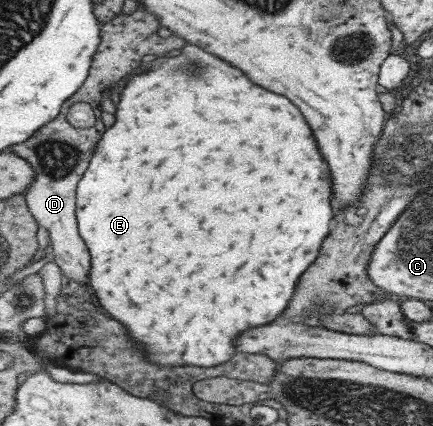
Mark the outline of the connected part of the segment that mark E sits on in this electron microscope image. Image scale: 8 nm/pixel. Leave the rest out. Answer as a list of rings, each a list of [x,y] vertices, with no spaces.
[[[190,44],[186,48],[182,47],[182,54],[180,56],[168,56],[162,58],[162,68],[158,70],[152,70],[152,64],[160,64],[160,58],[156,61],[152,61],[150,67],[147,69],[150,74],[142,74],[142,76],[133,75],[127,82],[126,86],[121,91],[120,101],[116,106],[115,120],[116,124],[107,128],[107,132],[102,136],[99,145],[97,146],[98,152],[93,155],[88,171],[83,176],[83,179],[79,182],[77,188],[78,208],[77,216],[79,218],[80,234],[84,237],[84,241],[88,244],[88,250],[92,252],[92,264],[90,279],[88,279],[88,286],[92,288],[92,293],[97,298],[100,298],[100,308],[105,311],[109,316],[122,322],[122,324],[128,324],[128,330],[130,330],[130,336],[132,338],[138,338],[134,340],[134,344],[140,344],[140,350],[144,350],[144,356],[148,356],[154,364],[160,364],[160,366],[202,366],[204,368],[212,368],[212,366],[222,366],[226,364],[228,360],[232,360],[236,352],[236,340],[240,338],[242,332],[246,332],[248,328],[258,328],[258,326],[266,326],[280,317],[280,314],[288,308],[290,300],[294,298],[294,292],[296,292],[296,286],[302,278],[302,274],[314,264],[314,260],[318,258],[320,254],[320,248],[323,248],[324,240],[328,238],[330,234],[330,220],[334,218],[334,208],[332,208],[332,178],[330,178],[330,166],[328,162],[322,158],[320,154],[320,148],[316,144],[316,138],[312,134],[312,128],[308,126],[304,114],[296,108],[296,104],[292,104],[288,98],[280,96],[280,94],[274,94],[258,84],[254,84],[240,68],[236,66],[230,66],[226,60]]]

